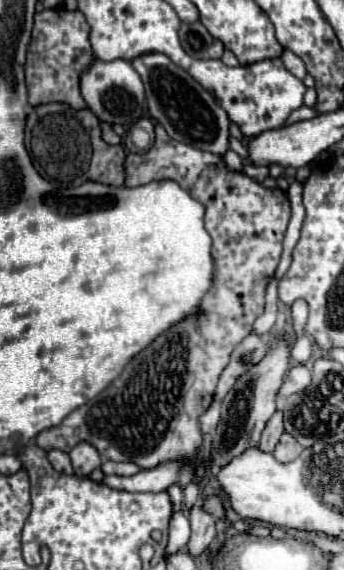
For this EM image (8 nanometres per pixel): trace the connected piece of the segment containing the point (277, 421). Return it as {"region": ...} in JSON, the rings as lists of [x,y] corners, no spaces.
{"region":[[[276,411],[276,413],[270,417],[270,421],[266,423],[258,447],[264,449],[264,451],[274,451],[274,445],[276,445],[276,441],[280,439],[282,433],[284,433],[284,419],[282,419],[282,411]]]}

